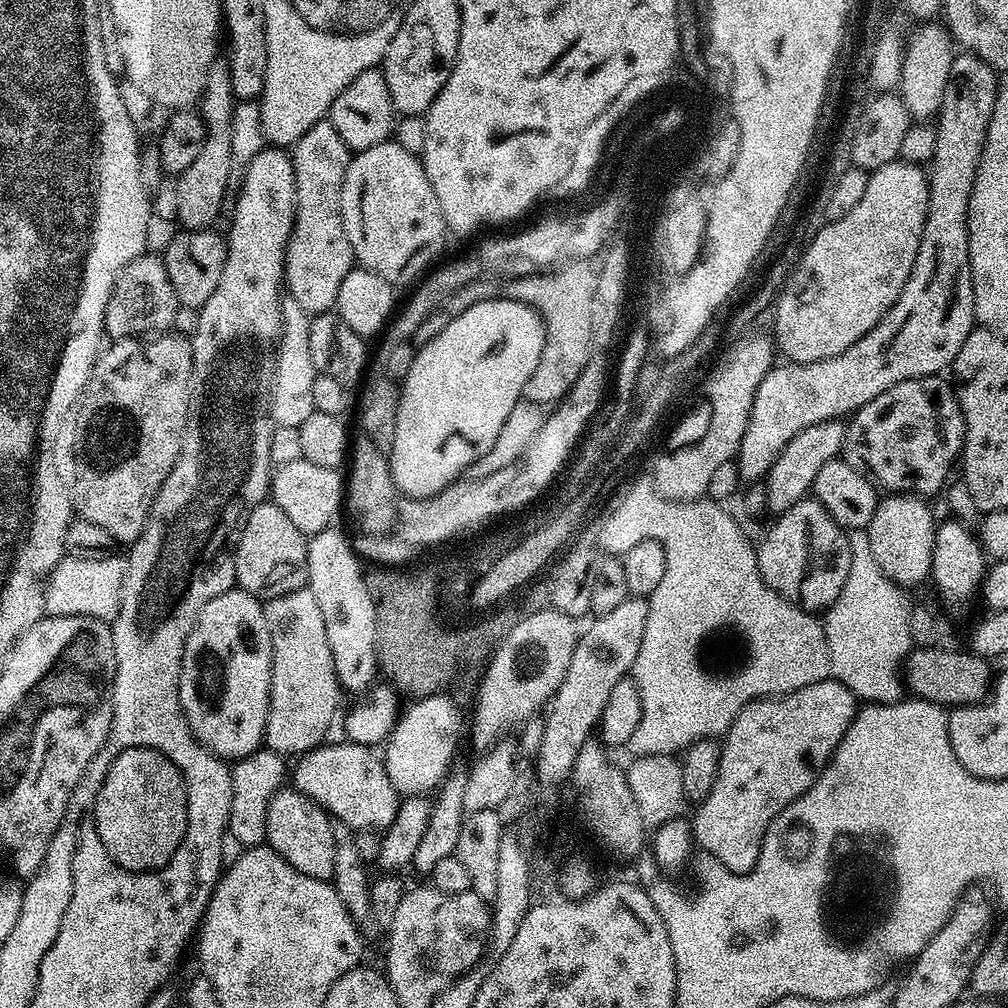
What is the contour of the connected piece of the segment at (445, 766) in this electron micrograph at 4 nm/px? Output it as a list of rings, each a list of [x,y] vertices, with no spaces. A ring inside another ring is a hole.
[[[445,694],[421,696],[405,707],[394,730],[382,748],[384,769],[401,797],[422,796],[439,789],[453,767],[456,747],[460,744],[460,727],[466,720],[460,717],[460,708]]]

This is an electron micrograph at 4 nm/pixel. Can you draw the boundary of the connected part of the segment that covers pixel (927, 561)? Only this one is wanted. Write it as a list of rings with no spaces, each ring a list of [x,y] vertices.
[[[888,494],[874,510],[874,518],[866,529],[870,538],[870,550],[878,566],[882,566],[882,574],[905,590],[912,590],[915,584],[927,581],[932,575],[932,555],[934,554],[934,538],[936,537],[937,517],[932,517],[928,509],[929,501],[915,494]]]

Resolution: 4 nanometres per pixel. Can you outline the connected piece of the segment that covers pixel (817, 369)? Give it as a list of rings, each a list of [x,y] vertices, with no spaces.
[[[966,51],[954,56],[949,85],[946,86],[945,97],[942,98],[940,111],[934,120],[936,141],[934,158],[930,161],[930,171],[927,173],[928,213],[924,233],[920,239],[918,254],[914,258],[914,266],[910,270],[910,278],[906,278],[906,286],[902,286],[902,294],[898,294],[894,306],[890,306],[890,310],[876,323],[874,330],[858,338],[854,346],[842,350],[842,354],[809,364],[777,363],[768,371],[754,394],[750,422],[746,426],[746,434],[742,434],[740,451],[736,453],[734,461],[736,469],[740,471],[741,481],[763,481],[774,458],[778,458],[778,454],[784,449],[786,442],[794,438],[794,434],[823,420],[847,417],[866,406],[866,402],[878,398],[878,394],[890,390],[890,386],[898,386],[898,382],[935,376],[951,369],[958,350],[962,350],[962,342],[966,342],[966,338],[978,324],[970,274],[968,211],[970,194],[974,190],[974,178],[978,174],[978,162],[982,158],[990,118],[994,114],[997,83],[997,69],[982,62],[982,58]]]

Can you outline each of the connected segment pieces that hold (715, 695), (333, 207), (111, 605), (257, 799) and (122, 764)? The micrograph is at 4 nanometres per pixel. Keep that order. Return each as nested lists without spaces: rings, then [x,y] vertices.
[[[651,479],[640,480],[620,501],[616,509],[609,514],[601,526],[604,536],[612,536],[616,528],[624,528],[628,538],[647,538],[662,542],[662,550],[666,550],[666,570],[662,573],[662,583],[647,597],[648,613],[646,614],[646,634],[642,634],[642,646],[638,650],[638,658],[634,662],[631,675],[634,677],[640,697],[642,698],[642,718],[627,744],[627,751],[632,751],[633,757],[638,756],[670,756],[686,750],[694,742],[709,738],[723,737],[734,722],[734,718],[752,700],[769,696],[786,696],[794,690],[802,690],[814,682],[822,682],[830,676],[830,658],[826,646],[826,634],[823,623],[813,613],[805,612],[797,604],[791,604],[785,596],[780,596],[762,578],[758,570],[758,558],[754,544],[748,541],[746,533],[740,529],[740,524],[727,512],[723,503],[711,498],[699,500],[668,500],[656,491]]]
[[[331,119],[319,120],[291,149],[294,180],[296,182],[296,221],[288,239],[288,249],[284,251],[284,286],[287,295],[302,306],[309,314],[319,314],[333,311],[336,307],[338,289],[342,287],[342,278],[350,274],[354,267],[354,257],[350,238],[346,238],[346,226],[342,218],[342,186],[348,173],[348,163],[352,161],[353,153],[342,142],[342,134],[334,130]]]
[[[65,555],[54,566],[44,585],[44,611],[50,616],[89,616],[113,621],[120,613],[120,595],[128,561],[123,555],[110,558],[74,558]]]
[[[261,748],[246,759],[235,761],[231,767],[231,806],[228,815],[228,834],[249,848],[261,845],[266,838],[266,810],[273,794],[283,787],[288,776],[285,757],[269,748]]]
[[[128,747],[112,760],[95,796],[95,830],[114,863],[128,872],[164,868],[177,852],[188,825],[184,776],[160,751]]]

